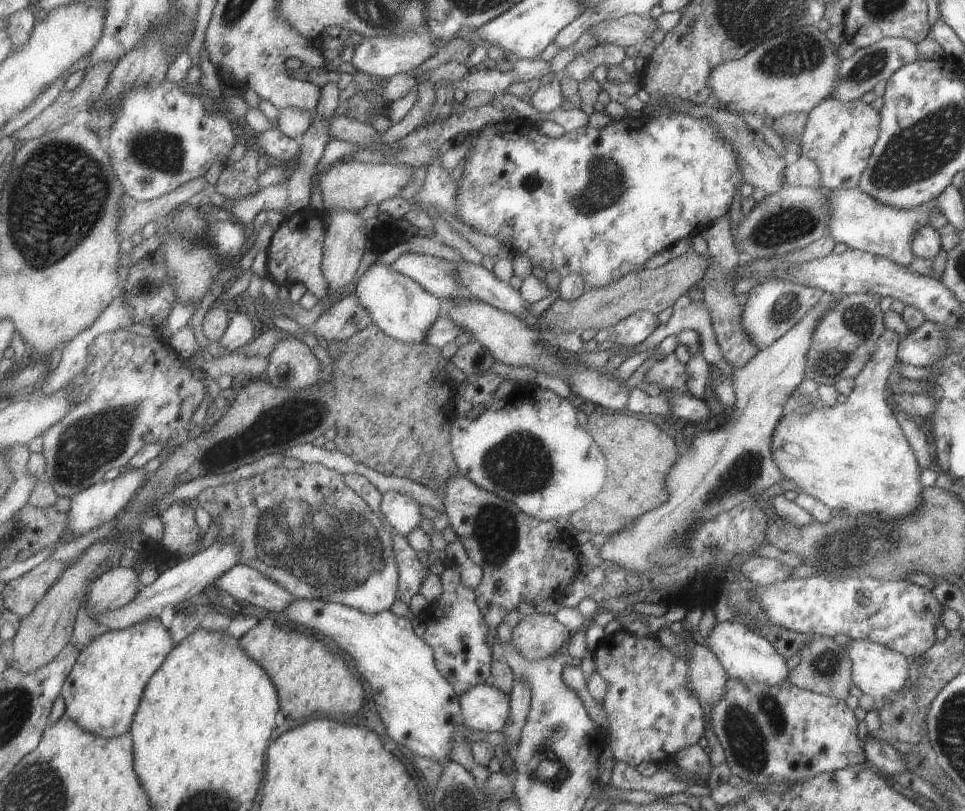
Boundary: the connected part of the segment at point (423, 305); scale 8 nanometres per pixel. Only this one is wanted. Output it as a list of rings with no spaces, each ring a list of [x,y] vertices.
[[[381,248],[377,252],[376,261],[359,276],[352,292],[357,302],[369,313],[372,323],[387,336],[407,344],[421,344],[428,326],[438,317],[439,298],[423,290],[414,280],[395,272],[390,265],[377,261],[383,250]]]

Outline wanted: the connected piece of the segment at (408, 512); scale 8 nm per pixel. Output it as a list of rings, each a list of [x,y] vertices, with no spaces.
[[[386,492],[380,498],[380,511],[386,521],[401,535],[418,526],[420,519],[418,504],[411,498]]]

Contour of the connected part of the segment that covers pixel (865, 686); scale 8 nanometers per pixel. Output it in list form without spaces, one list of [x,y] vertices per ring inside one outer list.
[[[851,639],[847,646],[842,646],[850,660],[851,680],[863,694],[872,696],[873,699],[881,699],[901,688],[908,675],[909,659],[902,654],[889,650],[875,642]]]

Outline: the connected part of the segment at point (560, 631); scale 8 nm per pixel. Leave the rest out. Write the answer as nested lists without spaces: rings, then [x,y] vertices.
[[[548,613],[524,615],[511,629],[510,645],[528,661],[551,656],[564,649],[570,630]]]

